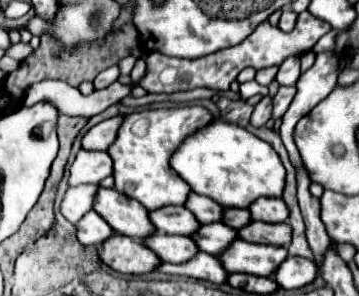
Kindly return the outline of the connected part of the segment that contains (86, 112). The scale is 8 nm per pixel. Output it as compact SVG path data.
M40 81L40 83L34 83L26 91L24 103L34 105L40 101L48 101L48 103L56 105L60 113L91 118L104 111L106 107L120 103L130 93L130 87L116 81L106 89L93 92L83 95L76 87L72 87L64 81Z

